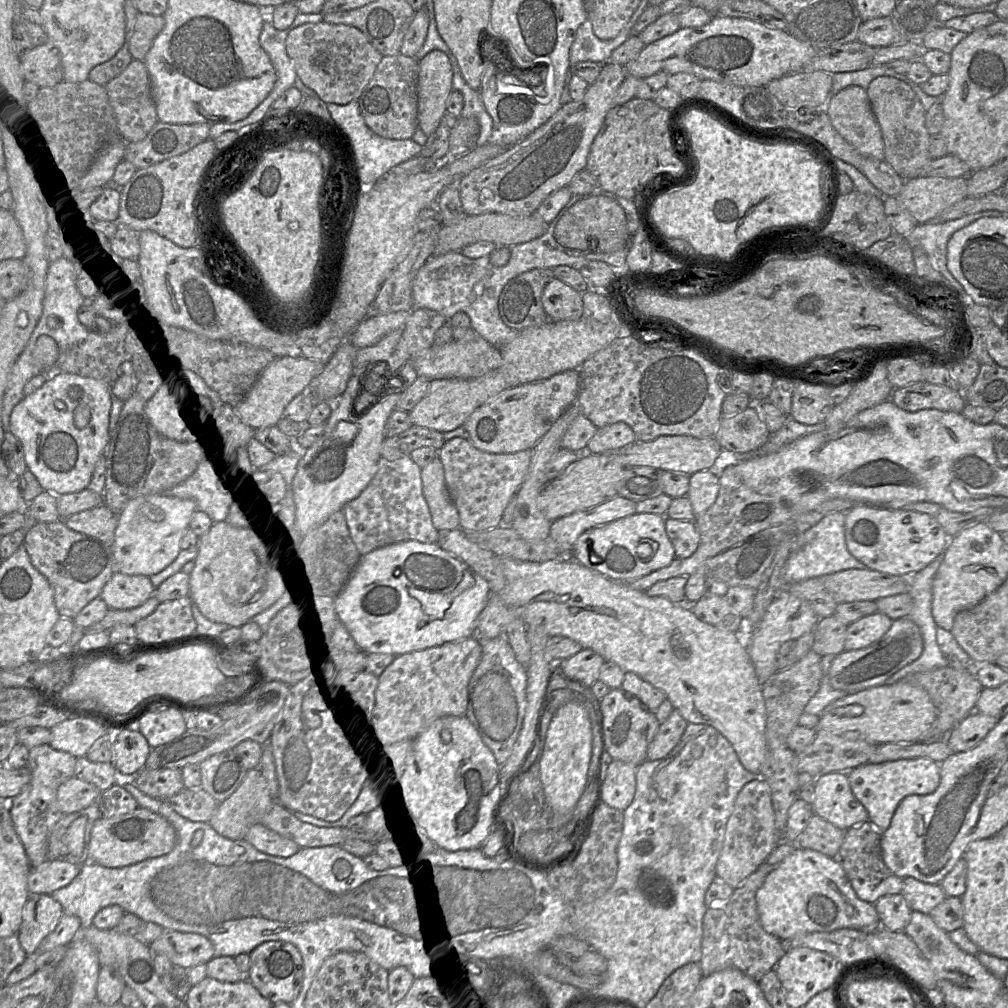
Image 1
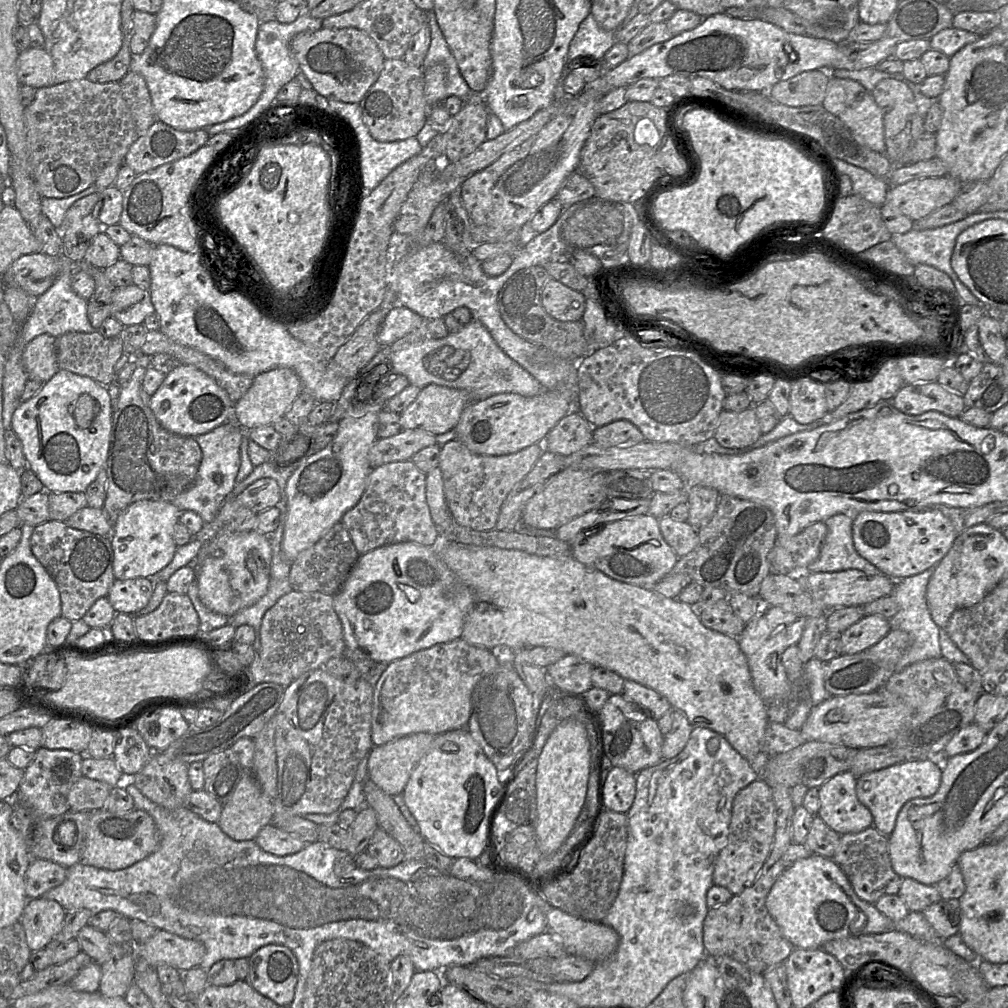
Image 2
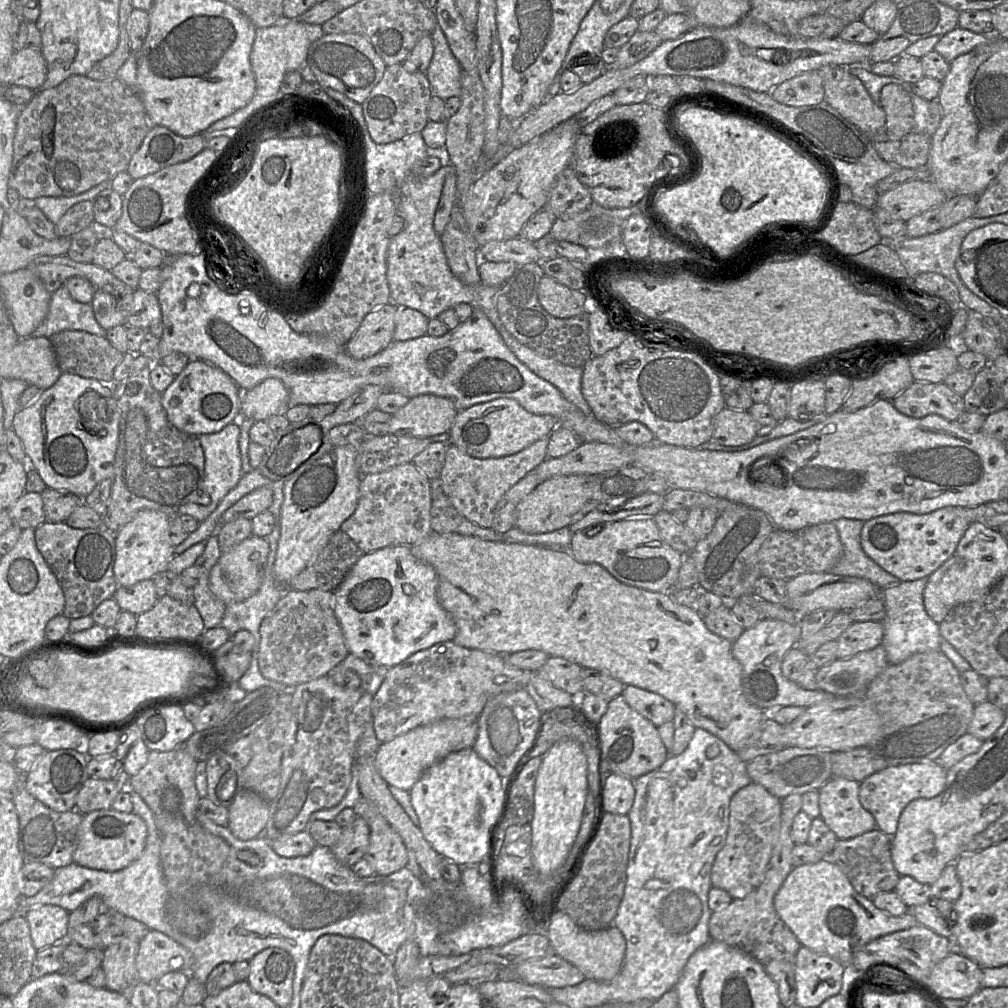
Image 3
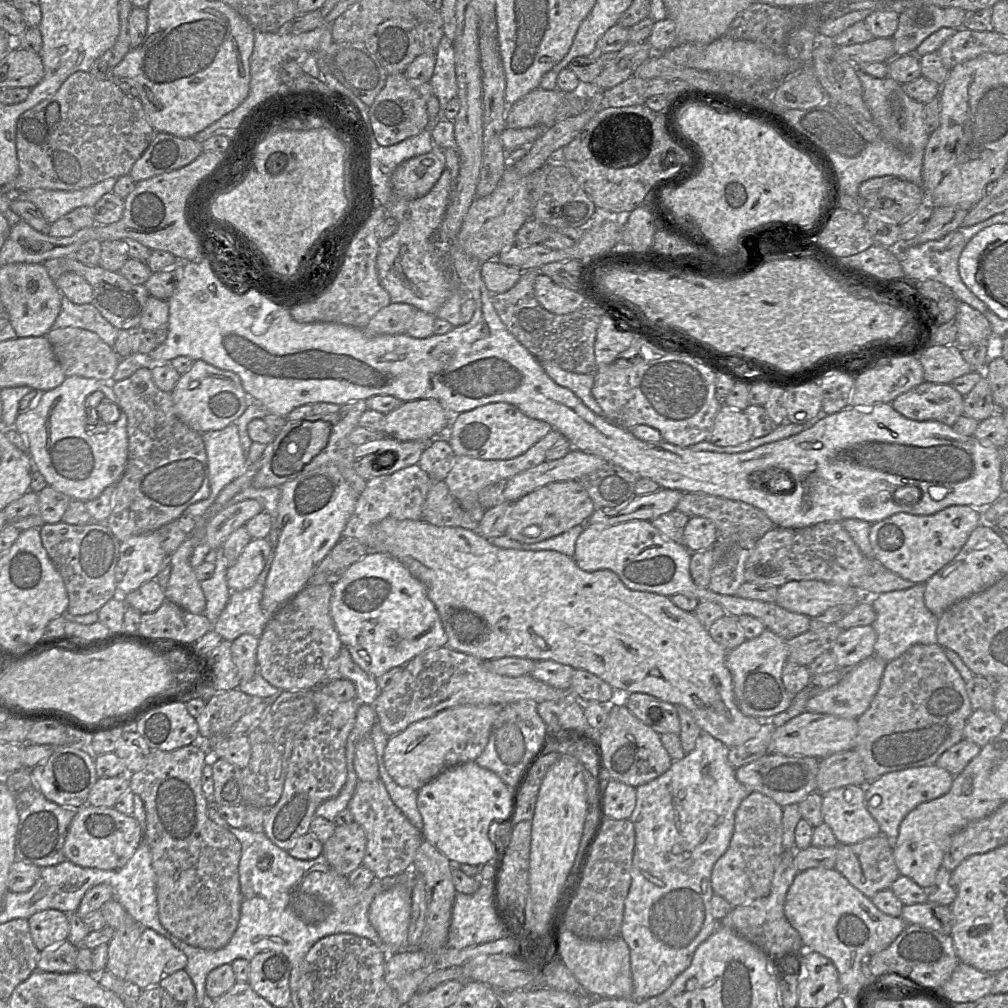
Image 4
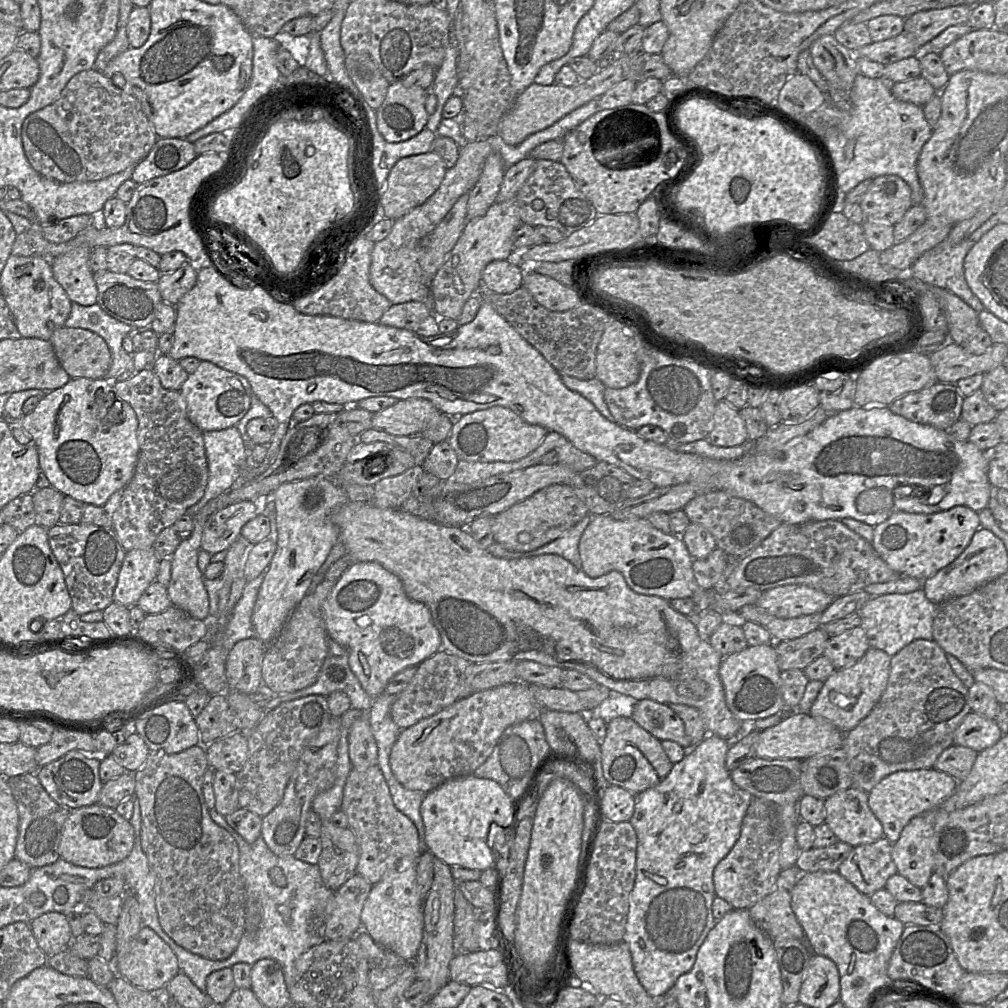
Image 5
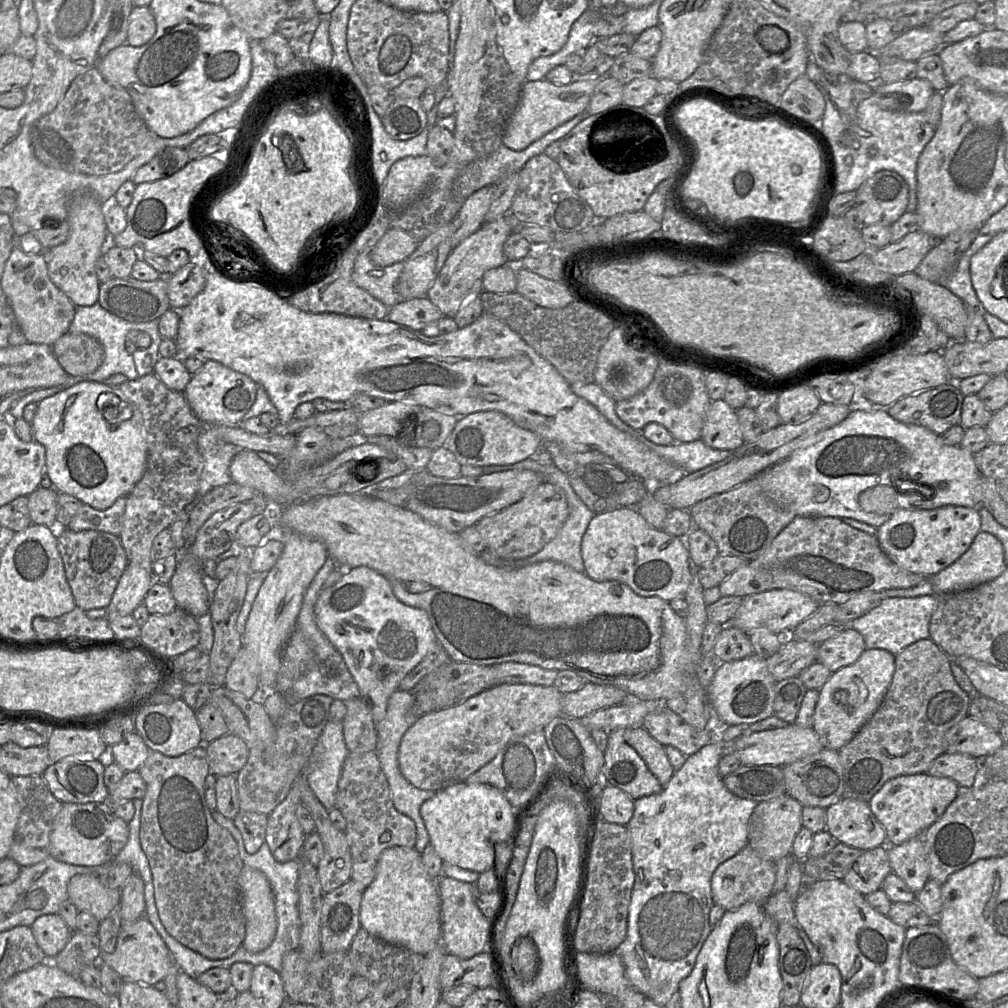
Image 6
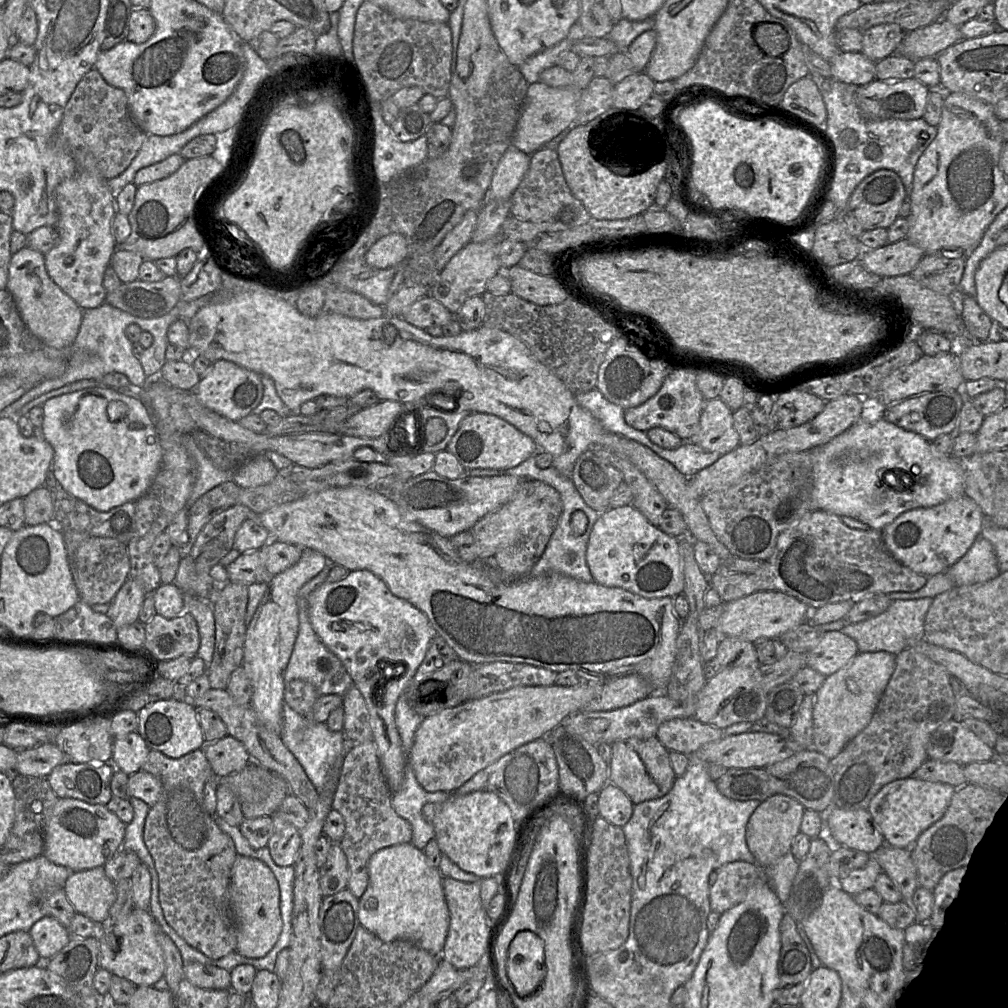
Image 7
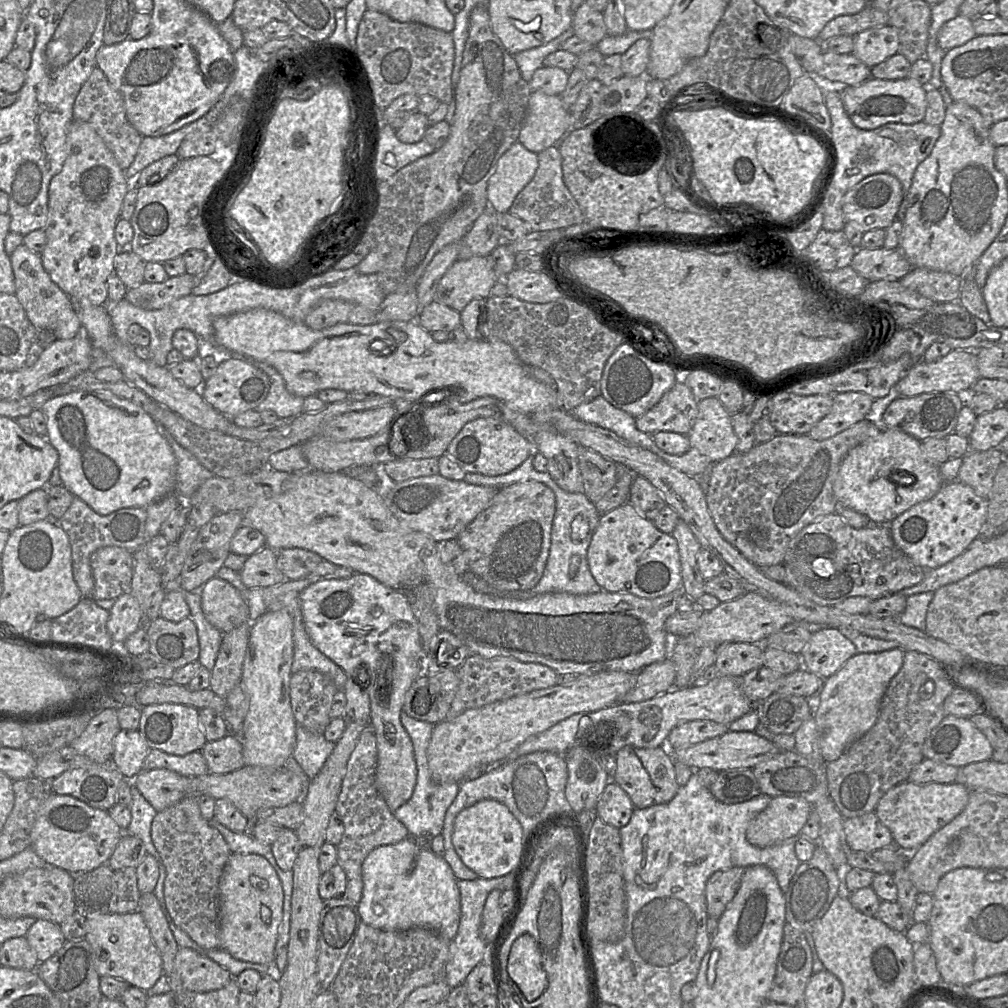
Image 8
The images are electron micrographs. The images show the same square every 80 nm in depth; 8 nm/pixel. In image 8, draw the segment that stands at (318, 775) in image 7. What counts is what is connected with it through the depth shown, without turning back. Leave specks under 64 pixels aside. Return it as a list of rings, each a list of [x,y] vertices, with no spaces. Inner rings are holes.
[[[297,724],[293,757],[312,780],[332,754],[336,743],[328,741],[324,734],[313,733]]]

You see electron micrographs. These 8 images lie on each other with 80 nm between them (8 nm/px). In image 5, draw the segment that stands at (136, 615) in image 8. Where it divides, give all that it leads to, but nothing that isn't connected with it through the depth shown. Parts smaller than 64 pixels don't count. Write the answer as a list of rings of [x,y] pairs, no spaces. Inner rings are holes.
[[[153,547],[127,551],[118,575],[113,601],[131,607],[156,580],[160,559]]]

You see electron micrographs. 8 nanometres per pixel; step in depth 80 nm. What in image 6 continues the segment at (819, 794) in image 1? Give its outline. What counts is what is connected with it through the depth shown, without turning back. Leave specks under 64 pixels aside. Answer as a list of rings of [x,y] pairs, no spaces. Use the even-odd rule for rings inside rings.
[[[841,798],[825,809],[825,830],[840,844],[866,851],[878,846],[886,846],[883,826],[872,814],[868,803],[854,799]]]

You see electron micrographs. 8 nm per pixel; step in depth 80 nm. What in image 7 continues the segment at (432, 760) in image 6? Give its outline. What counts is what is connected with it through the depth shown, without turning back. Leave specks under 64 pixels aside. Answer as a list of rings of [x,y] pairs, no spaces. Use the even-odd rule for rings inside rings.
[[[581,681],[575,686],[517,686],[424,717],[407,763],[427,792],[454,792],[477,772],[514,749],[546,737],[555,727],[595,698],[606,681]]]

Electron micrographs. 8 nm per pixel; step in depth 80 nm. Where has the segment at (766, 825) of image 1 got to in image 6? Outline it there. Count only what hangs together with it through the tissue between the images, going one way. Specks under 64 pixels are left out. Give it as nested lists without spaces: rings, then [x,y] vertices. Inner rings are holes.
[[[749,845],[736,855],[721,863],[712,874],[710,886],[712,900],[725,909],[735,910],[747,902],[763,903],[773,893],[776,880],[775,861],[762,858]]]

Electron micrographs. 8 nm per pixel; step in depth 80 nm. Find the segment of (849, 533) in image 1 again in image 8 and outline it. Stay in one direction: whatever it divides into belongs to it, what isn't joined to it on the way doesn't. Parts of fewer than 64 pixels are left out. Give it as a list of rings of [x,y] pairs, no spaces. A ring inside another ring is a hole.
[[[958,480],[943,483],[930,500],[920,502],[896,517],[889,530],[897,547],[924,569],[936,569],[959,555],[982,535],[988,501]]]

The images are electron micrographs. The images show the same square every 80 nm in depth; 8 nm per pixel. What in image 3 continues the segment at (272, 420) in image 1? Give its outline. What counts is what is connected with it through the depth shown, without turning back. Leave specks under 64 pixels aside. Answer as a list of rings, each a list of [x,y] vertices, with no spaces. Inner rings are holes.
[[[267,378],[242,392],[240,414],[255,421],[266,421],[273,415],[285,414],[289,407],[289,391],[278,378]]]

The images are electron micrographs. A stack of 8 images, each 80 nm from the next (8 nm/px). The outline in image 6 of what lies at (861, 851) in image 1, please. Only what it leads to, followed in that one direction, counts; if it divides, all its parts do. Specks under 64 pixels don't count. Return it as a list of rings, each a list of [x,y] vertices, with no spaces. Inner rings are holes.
[[[890,845],[863,851],[843,877],[848,887],[863,897],[880,889],[884,878],[892,872],[887,850]]]

